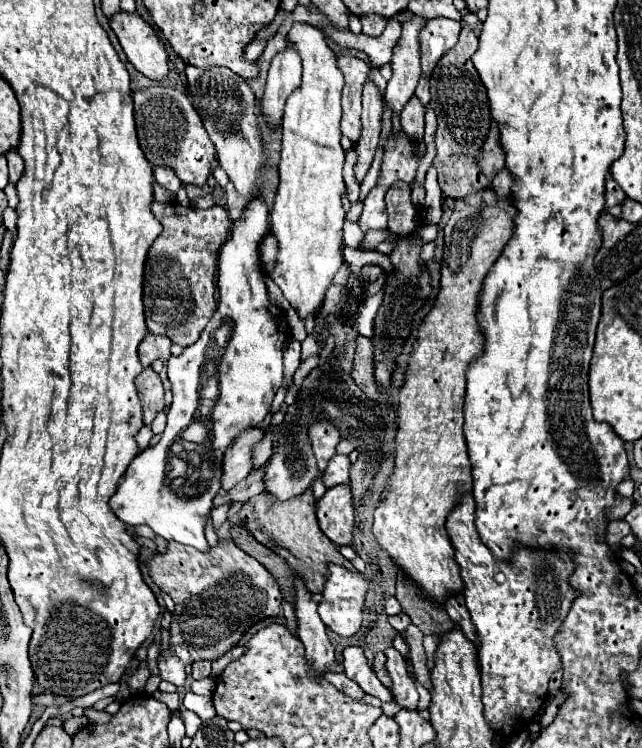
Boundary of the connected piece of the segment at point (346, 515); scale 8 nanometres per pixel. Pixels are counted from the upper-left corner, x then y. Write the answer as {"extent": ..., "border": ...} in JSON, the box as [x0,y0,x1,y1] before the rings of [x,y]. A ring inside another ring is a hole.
{"extent":[316,485,354,545],"border":[[[348,485],[330,487],[316,501],[318,523],[322,533],[336,545],[350,545],[354,531],[354,505]]]}

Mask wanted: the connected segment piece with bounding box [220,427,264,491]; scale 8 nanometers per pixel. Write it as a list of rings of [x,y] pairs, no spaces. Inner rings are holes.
[[[252,427],[246,429],[244,433],[240,433],[224,451],[224,459],[222,459],[222,479],[220,479],[220,487],[230,491],[238,481],[242,481],[244,477],[248,477],[248,473],[252,471],[252,445],[256,441],[260,441],[264,435],[264,431]]]

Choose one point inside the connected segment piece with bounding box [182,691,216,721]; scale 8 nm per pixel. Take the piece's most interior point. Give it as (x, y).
(202, 706)

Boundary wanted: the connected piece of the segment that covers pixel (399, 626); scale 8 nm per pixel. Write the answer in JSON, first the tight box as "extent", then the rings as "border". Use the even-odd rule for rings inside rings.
{"extent":[388,613,410,633],"border":[[[398,613],[398,615],[394,615],[394,617],[388,617],[388,621],[390,621],[390,625],[392,625],[398,633],[404,633],[406,627],[410,625],[410,617],[408,617],[406,613]]]}

